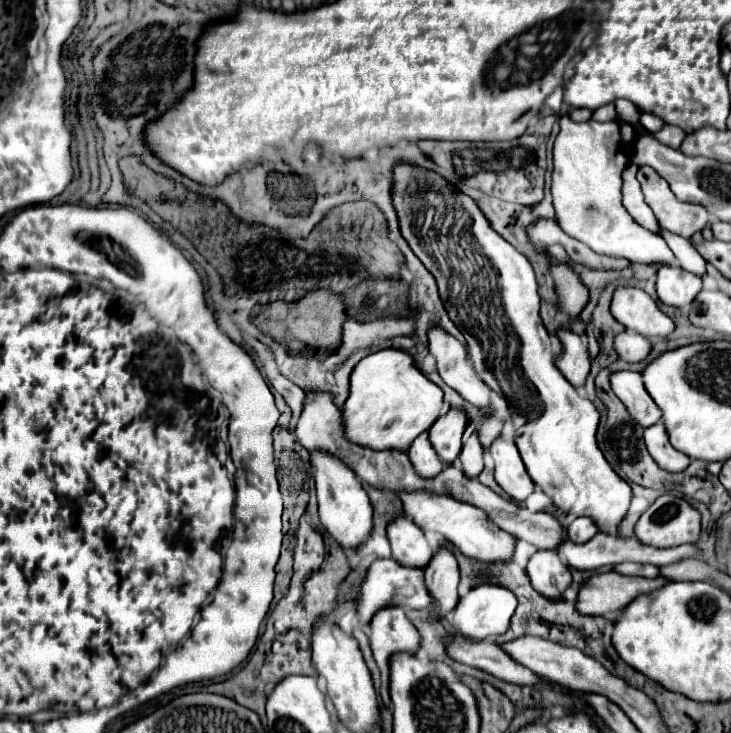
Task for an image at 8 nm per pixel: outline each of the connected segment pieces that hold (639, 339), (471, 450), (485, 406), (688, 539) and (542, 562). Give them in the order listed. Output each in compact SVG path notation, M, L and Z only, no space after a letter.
M623 331L615 337L615 349L619 353L619 359L627 363L639 363L651 355L653 345L639 333Z
M475 433L465 441L459 459L461 459L461 465L463 465L465 477L473 479L483 471L483 449L481 449Z
M431 329L429 351L437 359L441 379L451 389L455 389L467 403L471 403L485 415L491 415L491 389L475 375L475 369L463 345L443 329Z
M661 495L637 521L635 535L641 543L651 547L677 547L683 543L697 543L701 535L701 515L685 499L675 495Z
M539 551L527 563L531 585L549 601L559 601L563 593L571 587L571 569L561 563L555 551Z

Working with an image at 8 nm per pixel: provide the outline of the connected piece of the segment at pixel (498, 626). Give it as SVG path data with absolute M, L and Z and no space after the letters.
M479 585L459 599L451 615L451 623L455 625L459 635L471 641L485 641L489 637L503 635L509 629L509 619L515 613L515 607L517 607L517 599L511 591L495 585Z

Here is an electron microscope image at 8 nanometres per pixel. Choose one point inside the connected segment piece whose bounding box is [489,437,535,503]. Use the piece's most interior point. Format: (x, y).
(510, 473)

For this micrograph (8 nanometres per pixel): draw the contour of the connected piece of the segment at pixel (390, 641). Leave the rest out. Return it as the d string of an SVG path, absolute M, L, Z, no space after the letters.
M387 607L373 617L369 639L381 675L379 695L382 706L389 707L389 661L395 653L417 653L421 649L421 635L403 609Z

